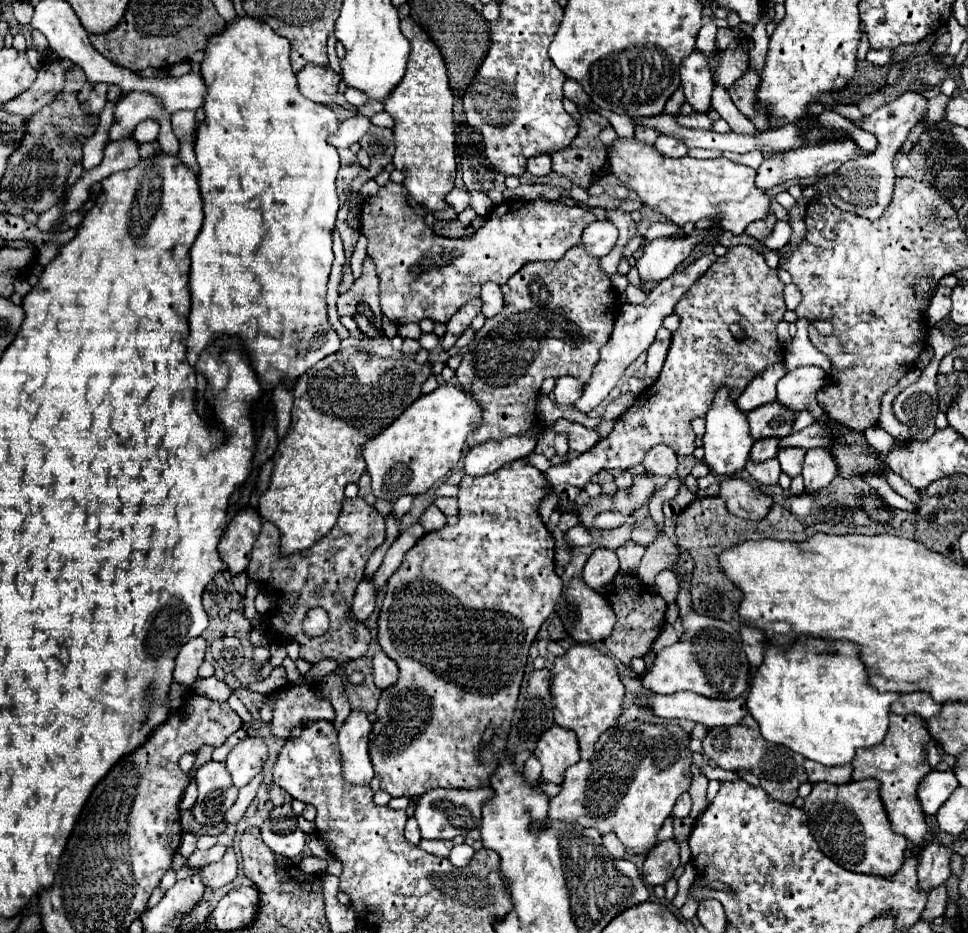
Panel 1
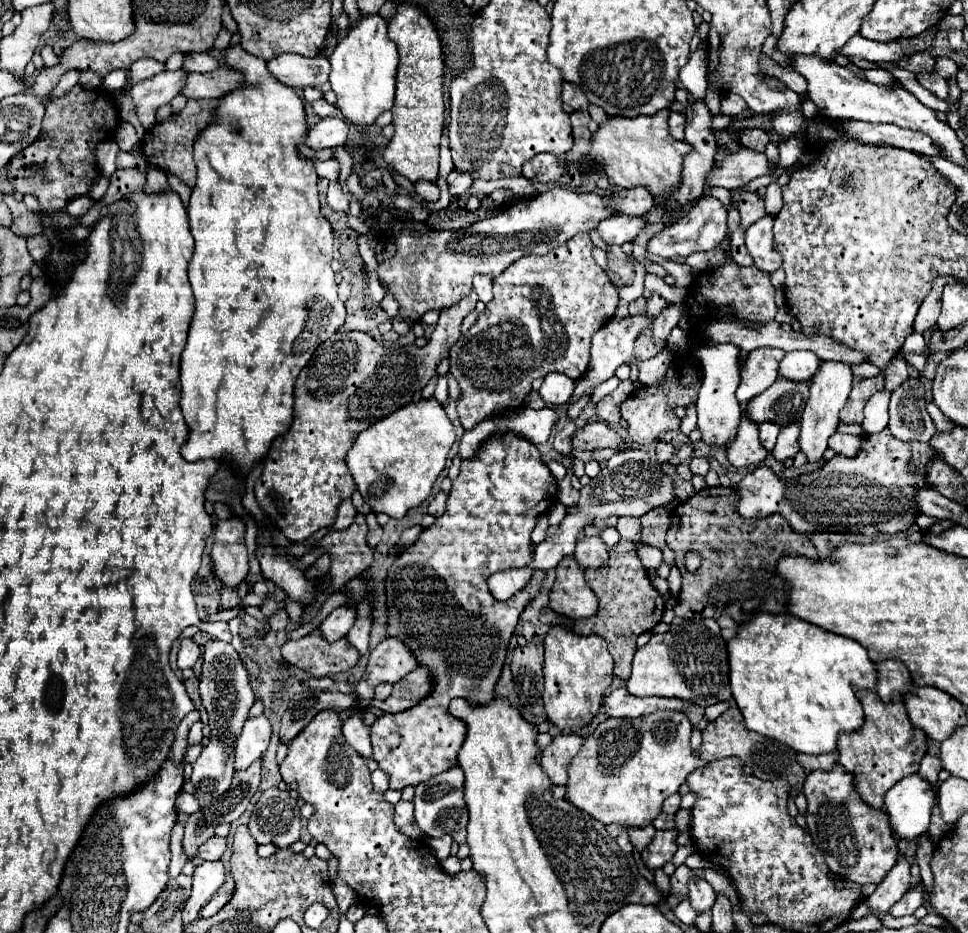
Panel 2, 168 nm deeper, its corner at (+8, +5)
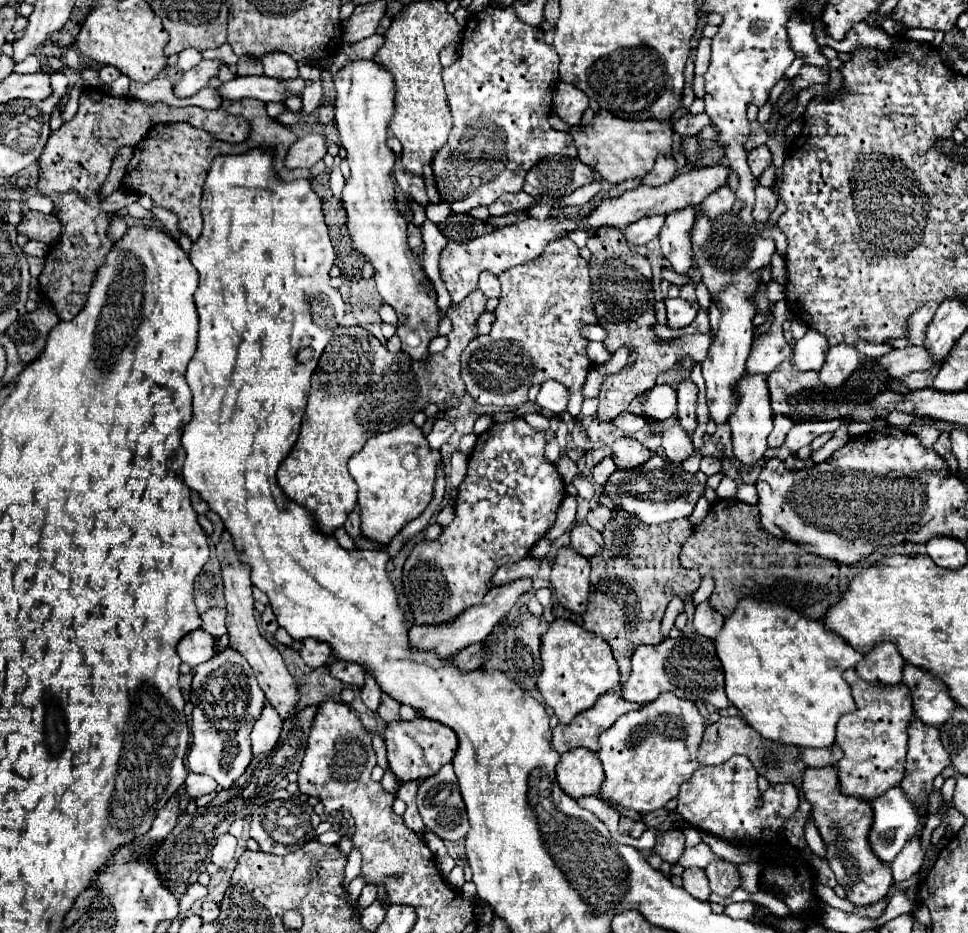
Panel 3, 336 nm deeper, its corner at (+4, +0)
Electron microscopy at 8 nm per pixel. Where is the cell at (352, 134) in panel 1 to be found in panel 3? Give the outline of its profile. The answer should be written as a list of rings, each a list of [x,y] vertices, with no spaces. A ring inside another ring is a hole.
[[[310,132],[300,140],[296,140],[296,144],[292,144],[286,156],[286,168],[288,170],[312,168],[318,160],[324,158],[324,154],[326,154],[326,138],[322,134]]]

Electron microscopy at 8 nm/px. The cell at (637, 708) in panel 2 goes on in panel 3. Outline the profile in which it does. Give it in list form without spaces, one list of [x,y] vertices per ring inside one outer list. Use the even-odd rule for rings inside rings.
[[[614,692],[602,694],[592,708],[586,712],[580,712],[568,726],[558,724],[554,728],[554,748],[559,754],[563,754],[570,748],[586,748],[596,752],[598,748],[598,736],[608,730],[622,714],[630,710],[638,710],[640,704],[626,702],[622,696]]]

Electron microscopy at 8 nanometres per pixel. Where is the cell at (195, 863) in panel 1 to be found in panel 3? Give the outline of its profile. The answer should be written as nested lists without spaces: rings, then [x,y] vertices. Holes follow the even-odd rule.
[[[222,834],[216,838],[216,846],[212,850],[212,862],[216,866],[226,866],[234,858],[236,838],[232,834]]]

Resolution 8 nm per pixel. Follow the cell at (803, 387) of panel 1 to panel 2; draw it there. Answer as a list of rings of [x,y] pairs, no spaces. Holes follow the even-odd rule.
[[[792,351],[786,353],[780,361],[780,377],[788,381],[804,383],[808,381],[818,369],[818,357],[812,351]]]

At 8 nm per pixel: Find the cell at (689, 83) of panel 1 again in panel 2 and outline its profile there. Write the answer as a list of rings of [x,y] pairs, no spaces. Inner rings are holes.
[[[694,99],[694,101],[688,101],[686,105],[686,137],[684,137],[694,149],[692,153],[688,153],[688,157],[684,159],[684,177],[682,177],[682,185],[678,191],[672,193],[672,201],[668,203],[668,209],[678,209],[682,207],[684,203],[692,201],[692,199],[698,199],[702,193],[704,193],[704,181],[708,177],[708,173],[712,171],[712,161],[718,153],[718,147],[716,147],[716,141],[712,137],[712,127],[710,127],[710,109],[706,105],[704,99]]]

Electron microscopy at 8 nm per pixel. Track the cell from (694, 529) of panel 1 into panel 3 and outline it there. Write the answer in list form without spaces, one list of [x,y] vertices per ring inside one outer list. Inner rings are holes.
[[[720,500],[716,502],[706,520],[692,532],[692,536],[686,540],[682,548],[680,562],[684,568],[696,568],[702,576],[706,572],[712,572],[716,578],[716,588],[710,596],[710,602],[714,610],[718,610],[722,616],[730,616],[738,604],[740,598],[754,596],[756,600],[770,600],[770,602],[782,602],[786,606],[792,606],[796,612],[806,614],[814,620],[824,620],[828,608],[832,608],[840,600],[840,586],[838,586],[838,564],[832,560],[824,560],[820,556],[804,552],[802,546],[788,542],[788,540],[776,540],[772,534],[764,532],[760,526],[756,506],[744,504],[740,500]]]

